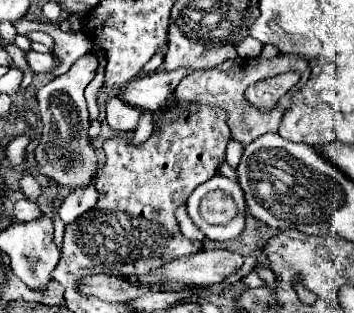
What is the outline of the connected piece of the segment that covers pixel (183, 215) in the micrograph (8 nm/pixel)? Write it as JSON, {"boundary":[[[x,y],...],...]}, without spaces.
{"boundary":[[[181,205],[181,207],[177,207],[177,211],[175,211],[175,217],[177,217],[177,223],[179,223],[179,229],[181,229],[181,233],[187,237],[187,239],[193,239],[193,241],[205,241],[205,235],[199,231],[199,227],[191,221],[191,217],[187,215],[187,207],[185,205]]]}

